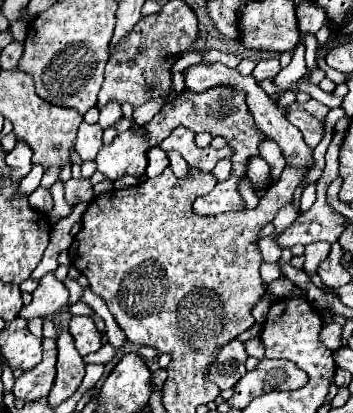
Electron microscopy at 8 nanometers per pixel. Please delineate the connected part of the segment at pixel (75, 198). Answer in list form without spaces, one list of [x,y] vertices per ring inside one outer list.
[[[69,179],[65,183],[65,199],[69,205],[89,203],[95,197],[93,185],[89,179]]]

